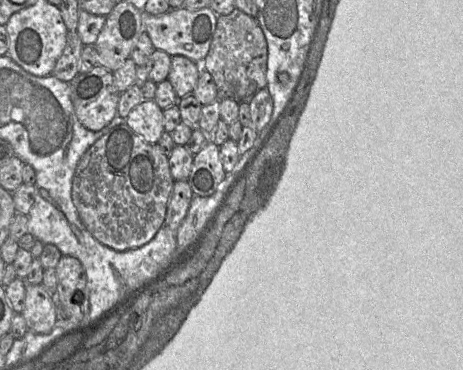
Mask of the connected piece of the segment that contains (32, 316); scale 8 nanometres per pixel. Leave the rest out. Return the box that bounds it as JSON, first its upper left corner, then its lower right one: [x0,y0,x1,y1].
[21,285,56,333]

